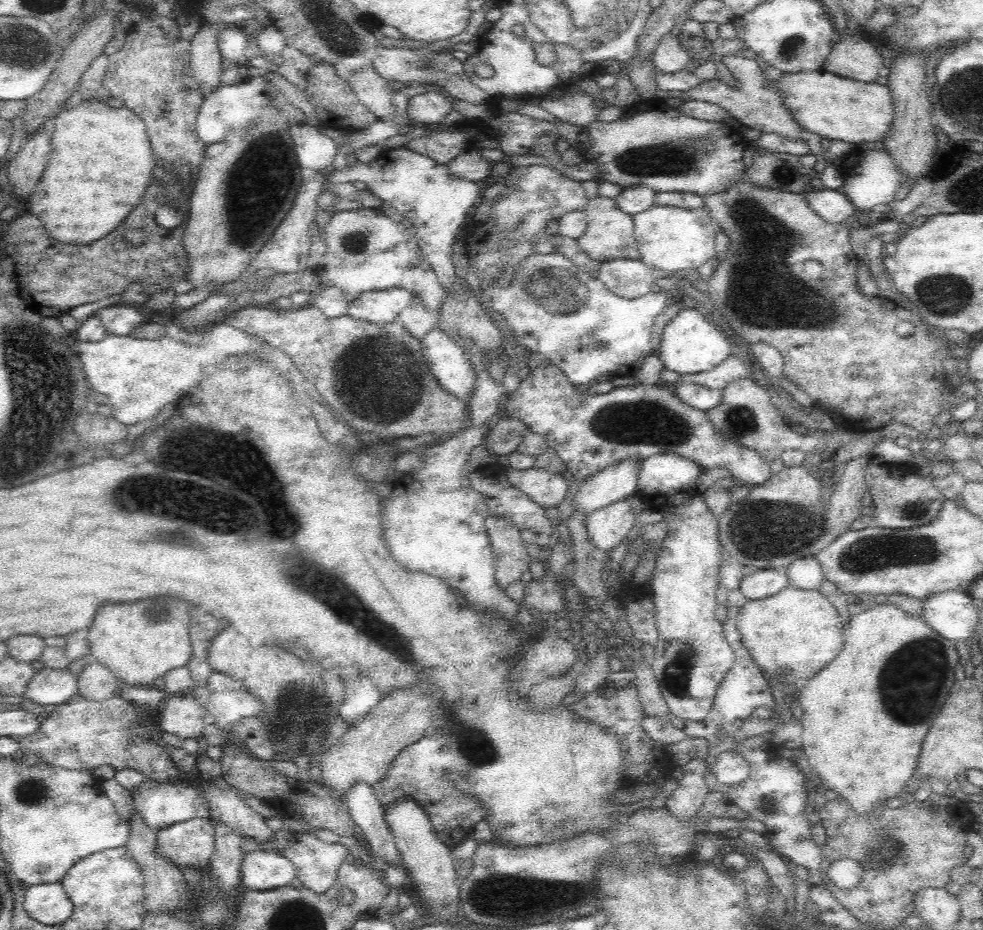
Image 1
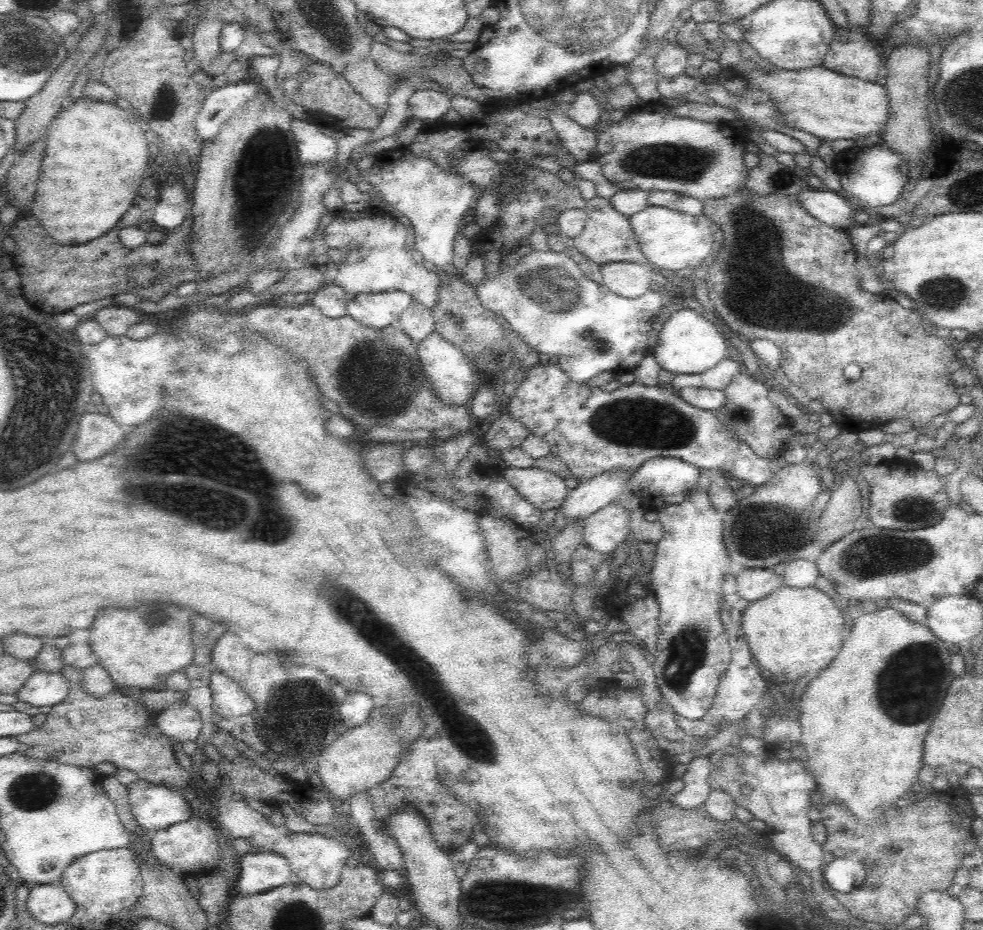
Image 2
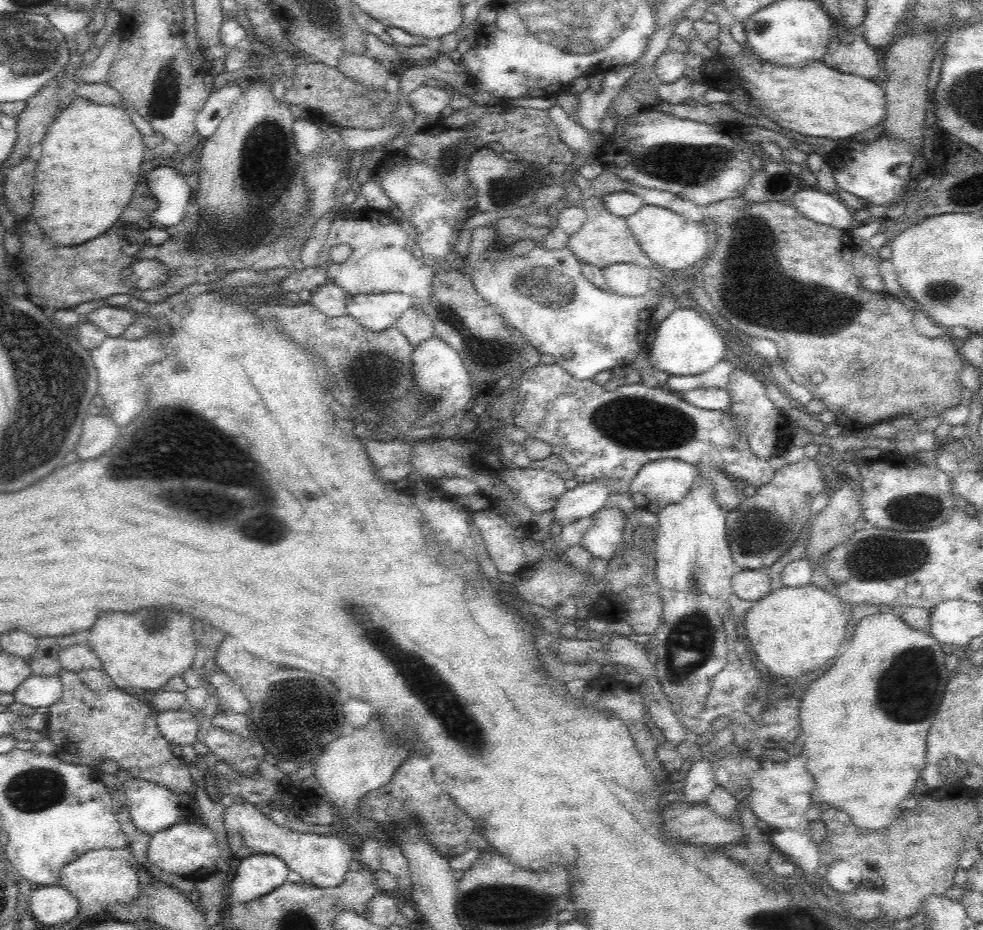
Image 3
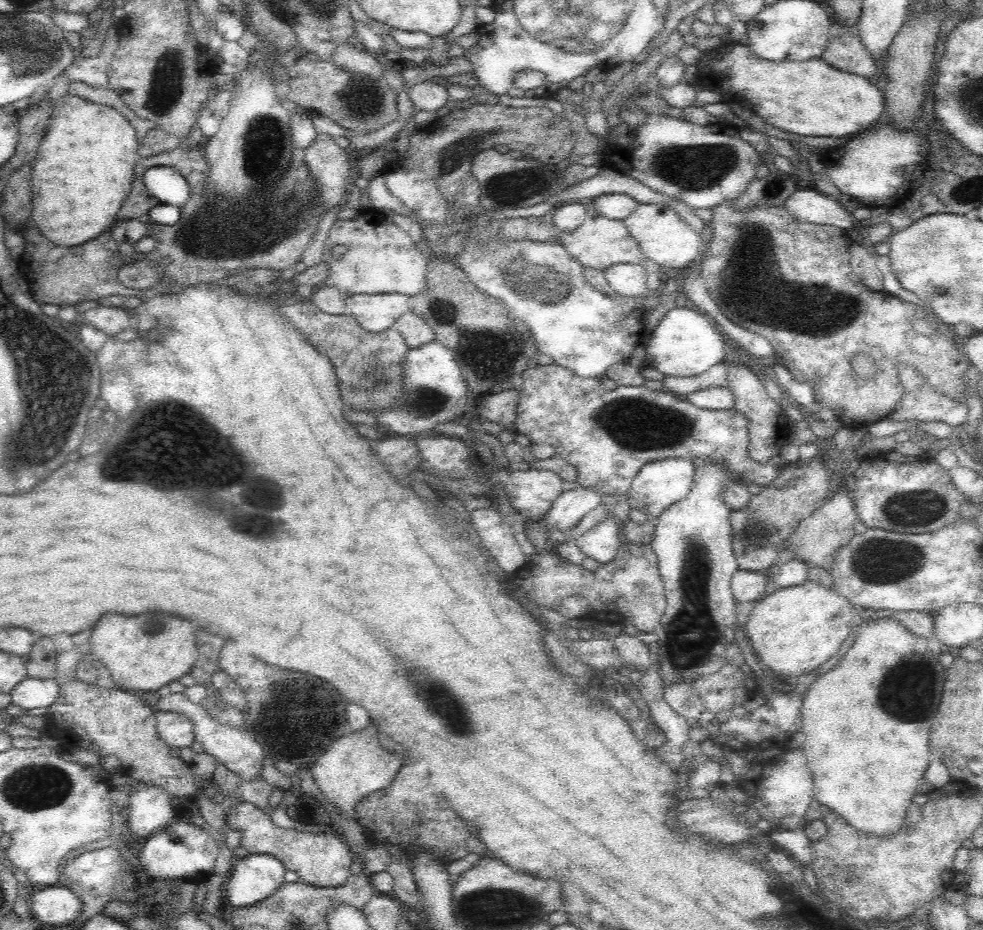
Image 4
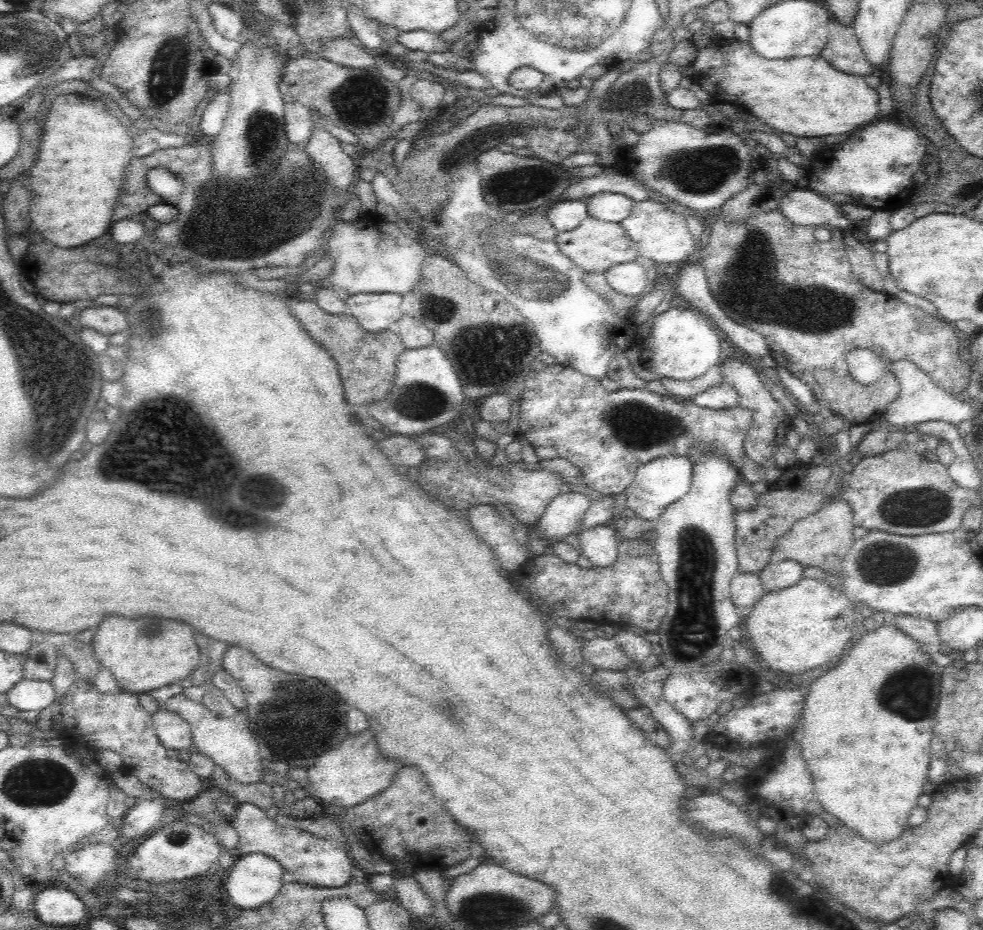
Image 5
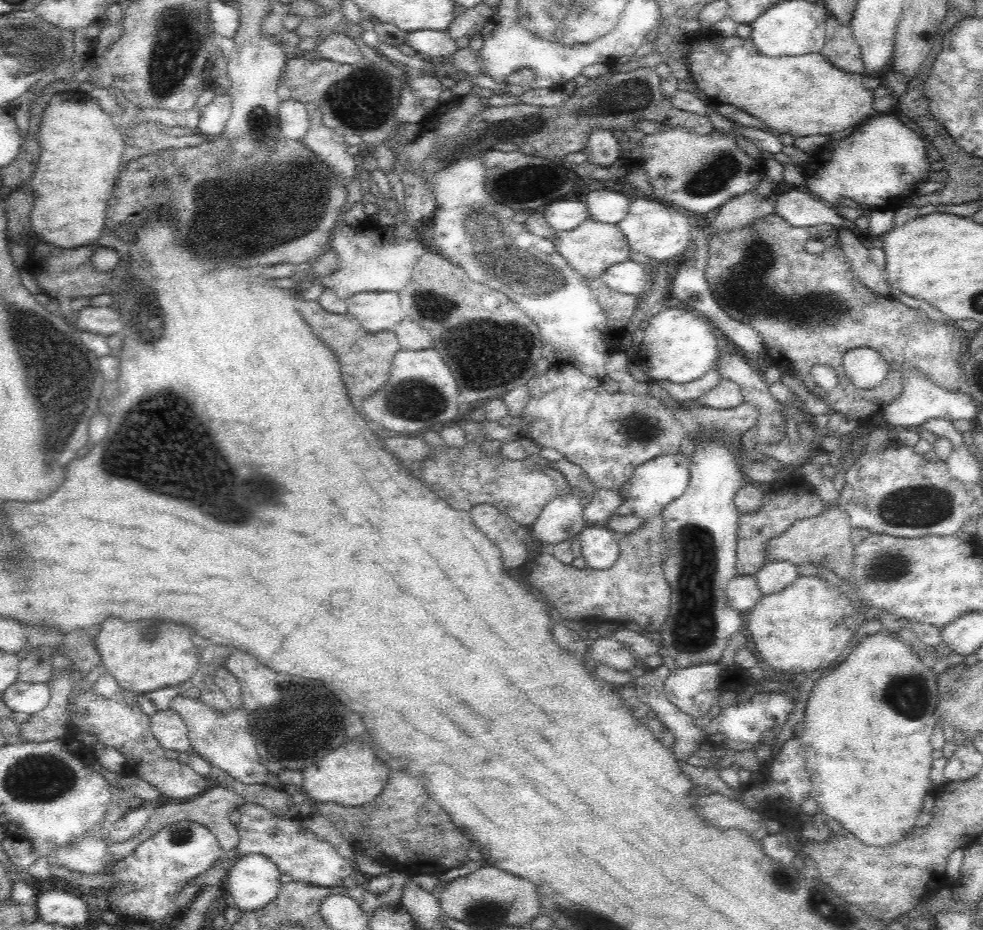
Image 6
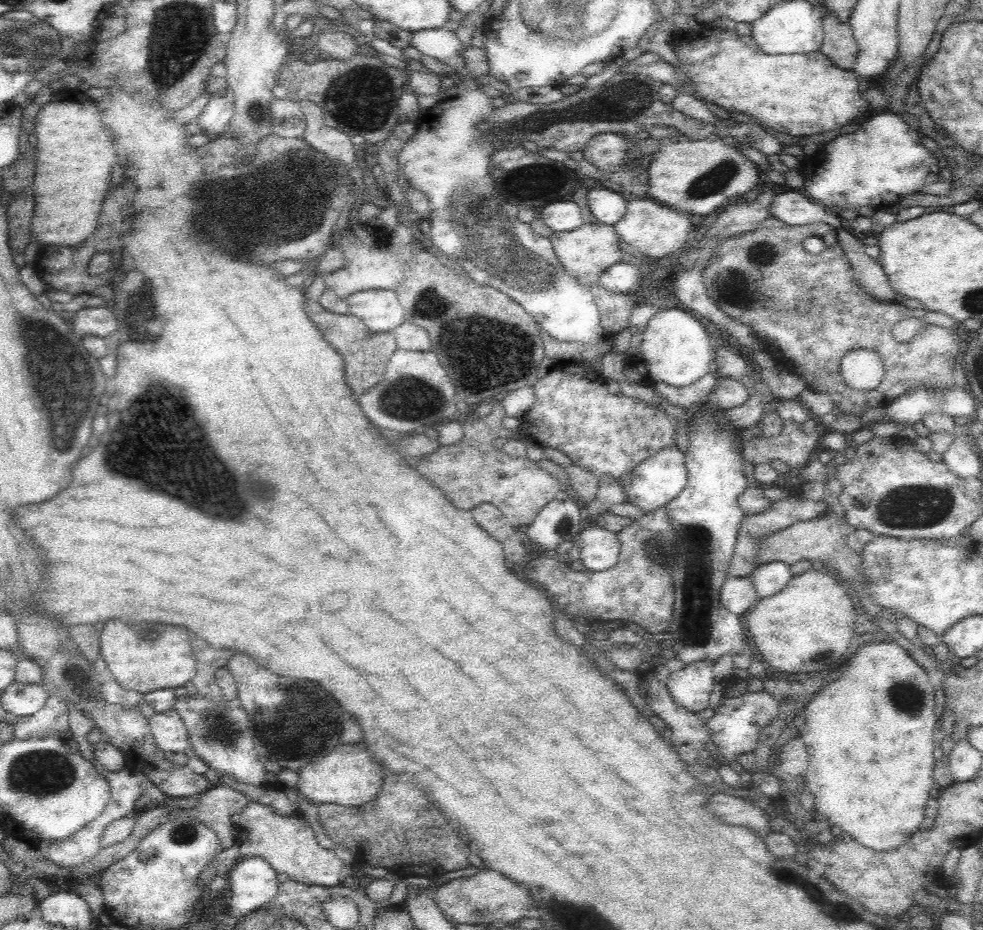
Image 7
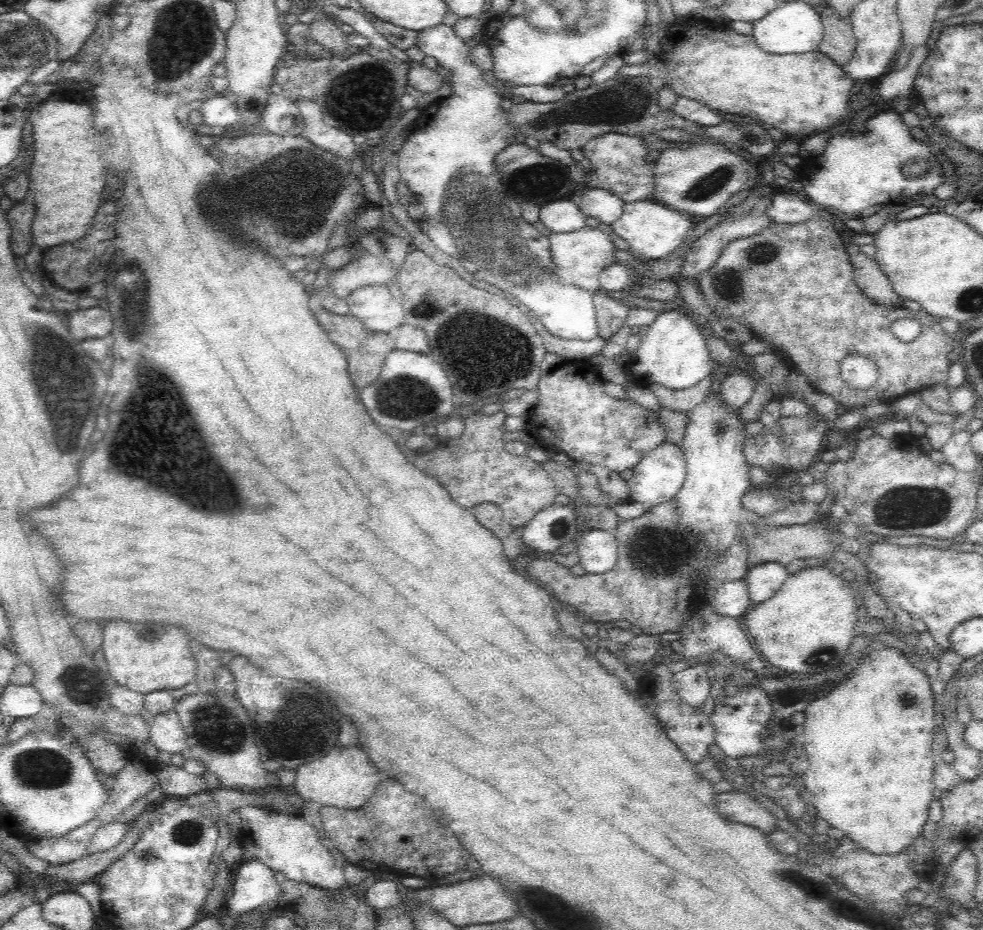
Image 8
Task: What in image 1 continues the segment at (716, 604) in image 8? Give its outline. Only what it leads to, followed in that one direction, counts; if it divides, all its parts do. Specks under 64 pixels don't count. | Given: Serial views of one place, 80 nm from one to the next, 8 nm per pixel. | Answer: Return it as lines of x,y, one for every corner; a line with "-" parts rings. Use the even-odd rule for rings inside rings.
751,569
740,581
739,589
746,599
763,600
788,586
787,574
778,570

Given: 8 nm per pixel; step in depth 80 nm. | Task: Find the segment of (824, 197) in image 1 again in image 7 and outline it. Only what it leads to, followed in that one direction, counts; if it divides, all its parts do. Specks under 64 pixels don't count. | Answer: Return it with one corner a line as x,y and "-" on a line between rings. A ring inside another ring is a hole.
791,190
778,194
769,206
771,216
791,225
805,225
815,222
828,222
830,226
840,228
840,218
834,216
837,210
824,208
808,196

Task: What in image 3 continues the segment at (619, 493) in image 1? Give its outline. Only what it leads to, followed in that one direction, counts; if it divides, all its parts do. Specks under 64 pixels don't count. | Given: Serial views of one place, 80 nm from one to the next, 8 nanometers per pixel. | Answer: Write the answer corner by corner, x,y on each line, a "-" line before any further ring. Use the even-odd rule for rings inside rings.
594,480
580,484
567,491
554,506
554,518
560,524
576,522
578,519
595,515
606,506
608,497
614,493
607,480

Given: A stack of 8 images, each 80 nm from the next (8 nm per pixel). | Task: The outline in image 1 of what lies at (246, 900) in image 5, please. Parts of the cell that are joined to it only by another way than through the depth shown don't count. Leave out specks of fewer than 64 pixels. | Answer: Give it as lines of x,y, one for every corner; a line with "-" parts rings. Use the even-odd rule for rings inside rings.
245,852
242,861
242,884
251,890
273,890
291,885
296,867
279,852

